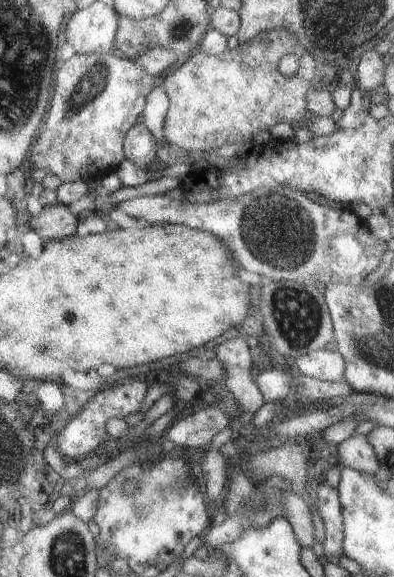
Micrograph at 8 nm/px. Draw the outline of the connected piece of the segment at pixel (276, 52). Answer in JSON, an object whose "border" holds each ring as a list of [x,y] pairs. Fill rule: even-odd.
{"border":[[[273,29],[257,33],[249,41],[239,42],[233,49],[225,48],[217,55],[210,55],[194,49],[187,60],[177,69],[169,71],[161,81],[161,89],[168,99],[168,108],[163,118],[162,135],[167,145],[181,152],[207,151],[215,152],[227,143],[243,143],[246,139],[253,140],[253,145],[268,137],[267,131],[275,123],[288,123],[292,126],[304,125],[310,118],[305,109],[305,97],[315,89],[332,89],[337,77],[335,68],[329,62],[316,60],[299,45],[295,35],[287,29]],[[283,55],[295,55],[298,69],[285,77],[277,71],[277,63]]]}

